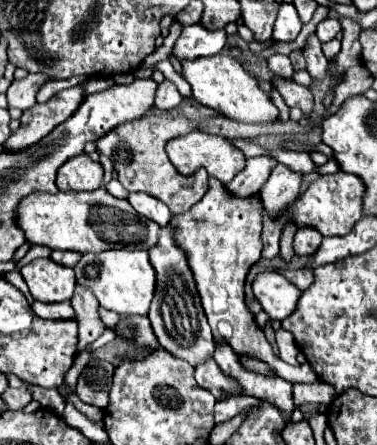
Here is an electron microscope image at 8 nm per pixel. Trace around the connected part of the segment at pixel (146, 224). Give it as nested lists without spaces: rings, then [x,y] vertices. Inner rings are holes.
[[[104,187],[94,191],[68,191],[68,193],[34,193],[22,199],[18,205],[18,223],[22,225],[26,239],[34,245],[46,245],[50,249],[62,249],[62,251],[76,251],[76,253],[100,253],[108,249],[150,249],[158,243],[160,237],[160,225],[152,219],[146,219],[144,215],[138,215],[132,205],[126,199],[112,197]]]

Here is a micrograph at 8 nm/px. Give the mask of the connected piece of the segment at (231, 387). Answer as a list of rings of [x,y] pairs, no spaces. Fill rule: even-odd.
[[[210,359],[210,363],[204,363],[202,367],[196,367],[196,381],[200,383],[200,387],[208,389],[216,399],[228,399],[228,397],[242,395],[240,383],[232,379],[230,375],[222,373],[214,359]]]

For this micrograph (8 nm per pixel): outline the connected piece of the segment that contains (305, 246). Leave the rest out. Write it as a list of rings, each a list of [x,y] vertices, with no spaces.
[[[300,227],[300,231],[296,231],[294,235],[294,253],[308,257],[320,247],[320,243],[322,243],[320,231],[316,231],[314,227]]]

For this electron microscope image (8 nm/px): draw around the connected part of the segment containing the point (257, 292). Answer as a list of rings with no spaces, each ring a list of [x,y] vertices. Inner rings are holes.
[[[272,271],[258,273],[252,283],[252,291],[268,317],[278,321],[282,321],[286,315],[290,315],[290,311],[294,311],[298,297],[302,295],[294,283]]]

